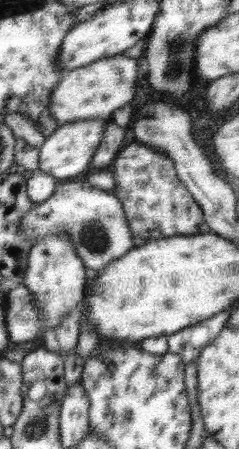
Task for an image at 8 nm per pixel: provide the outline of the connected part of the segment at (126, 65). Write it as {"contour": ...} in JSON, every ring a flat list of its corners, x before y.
{"contour":[[121,53,65,72,61,82,52,90,50,113,58,121,58,126,78,120,111,118,115,110,132,102,138,76,143,71,142,58,131,58]]}

